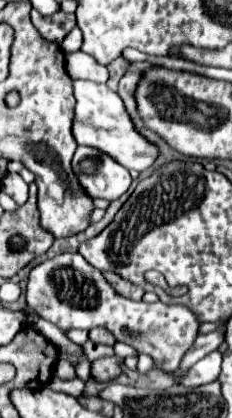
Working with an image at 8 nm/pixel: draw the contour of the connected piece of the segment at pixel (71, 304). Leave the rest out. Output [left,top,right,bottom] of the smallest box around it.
[28,253,200,373]

